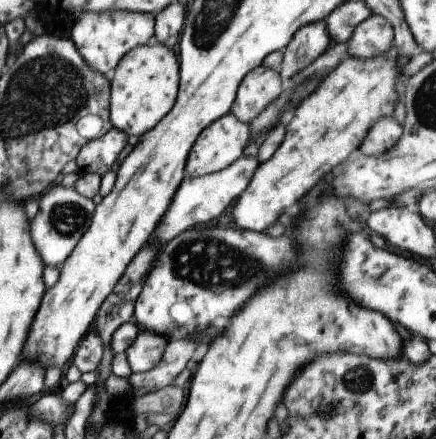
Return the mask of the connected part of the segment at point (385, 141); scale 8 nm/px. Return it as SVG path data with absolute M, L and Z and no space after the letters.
M383 116L371 126L371 130L367 132L367 138L363 138L359 150L367 152L369 156L381 156L401 140L401 135L401 124L393 116Z

